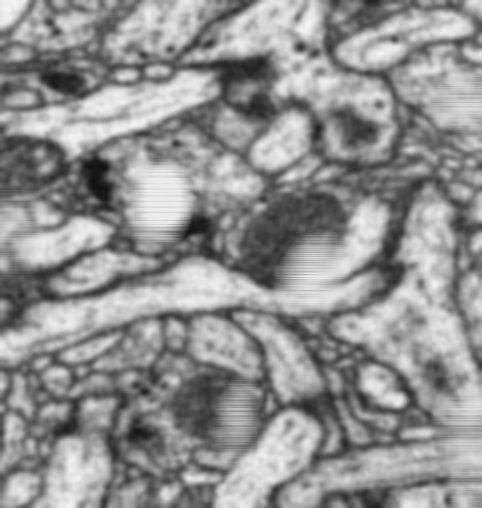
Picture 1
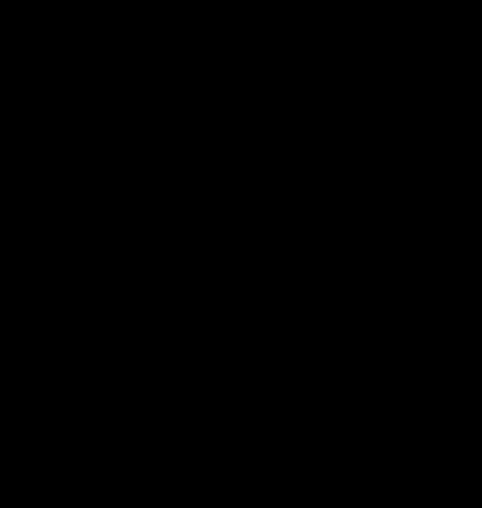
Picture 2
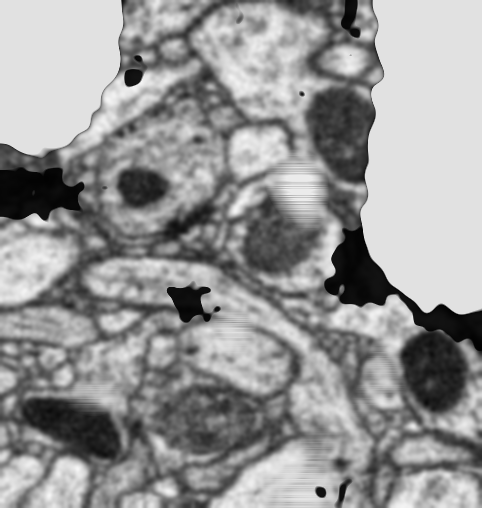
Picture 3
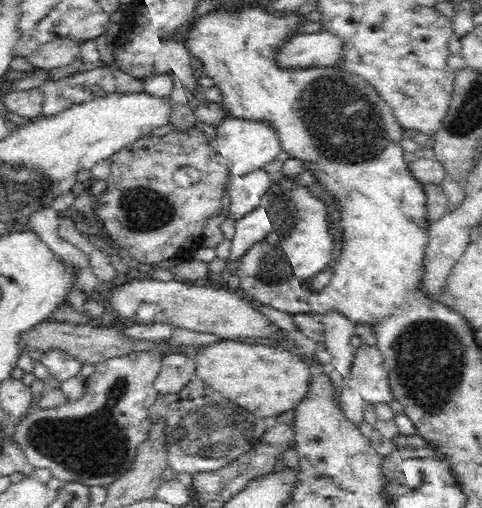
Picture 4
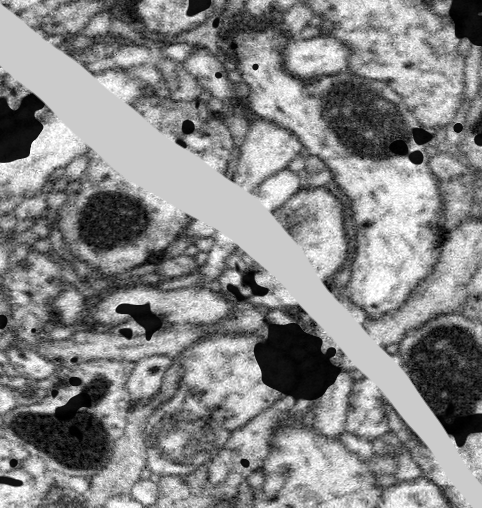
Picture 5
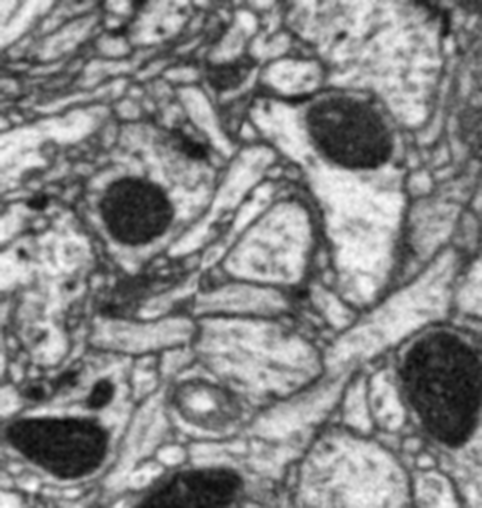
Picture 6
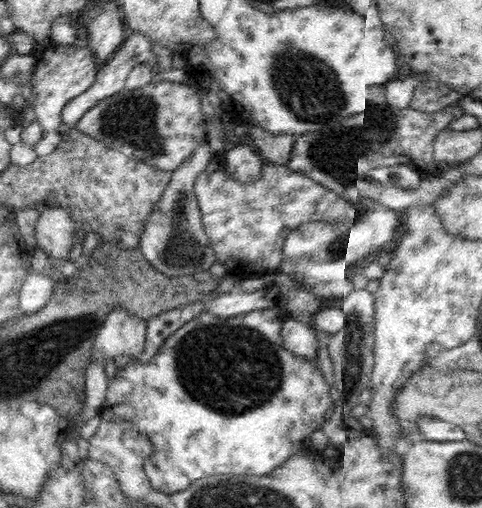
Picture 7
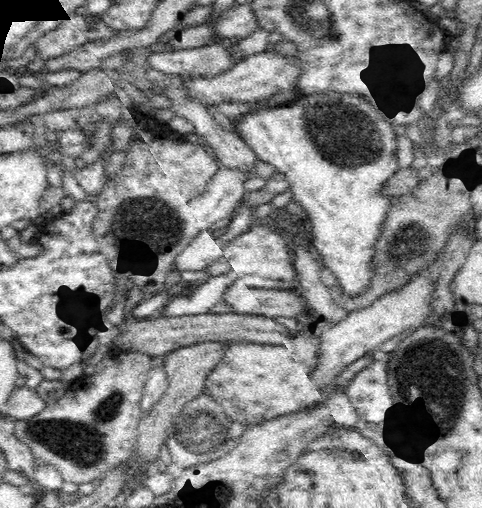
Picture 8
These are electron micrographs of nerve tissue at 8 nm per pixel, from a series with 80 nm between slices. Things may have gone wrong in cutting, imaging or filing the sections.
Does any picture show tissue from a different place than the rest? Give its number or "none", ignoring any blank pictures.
7

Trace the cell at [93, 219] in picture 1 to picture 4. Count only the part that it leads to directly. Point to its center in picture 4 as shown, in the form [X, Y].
[33, 283]

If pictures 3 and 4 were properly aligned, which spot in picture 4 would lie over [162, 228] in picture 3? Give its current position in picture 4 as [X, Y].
[172, 250]

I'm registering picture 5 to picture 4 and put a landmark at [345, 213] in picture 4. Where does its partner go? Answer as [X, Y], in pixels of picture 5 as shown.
[372, 209]

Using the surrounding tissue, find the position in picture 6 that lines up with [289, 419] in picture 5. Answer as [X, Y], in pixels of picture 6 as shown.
[317, 404]

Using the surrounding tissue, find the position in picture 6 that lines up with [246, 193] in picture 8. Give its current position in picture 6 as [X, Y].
[260, 180]

